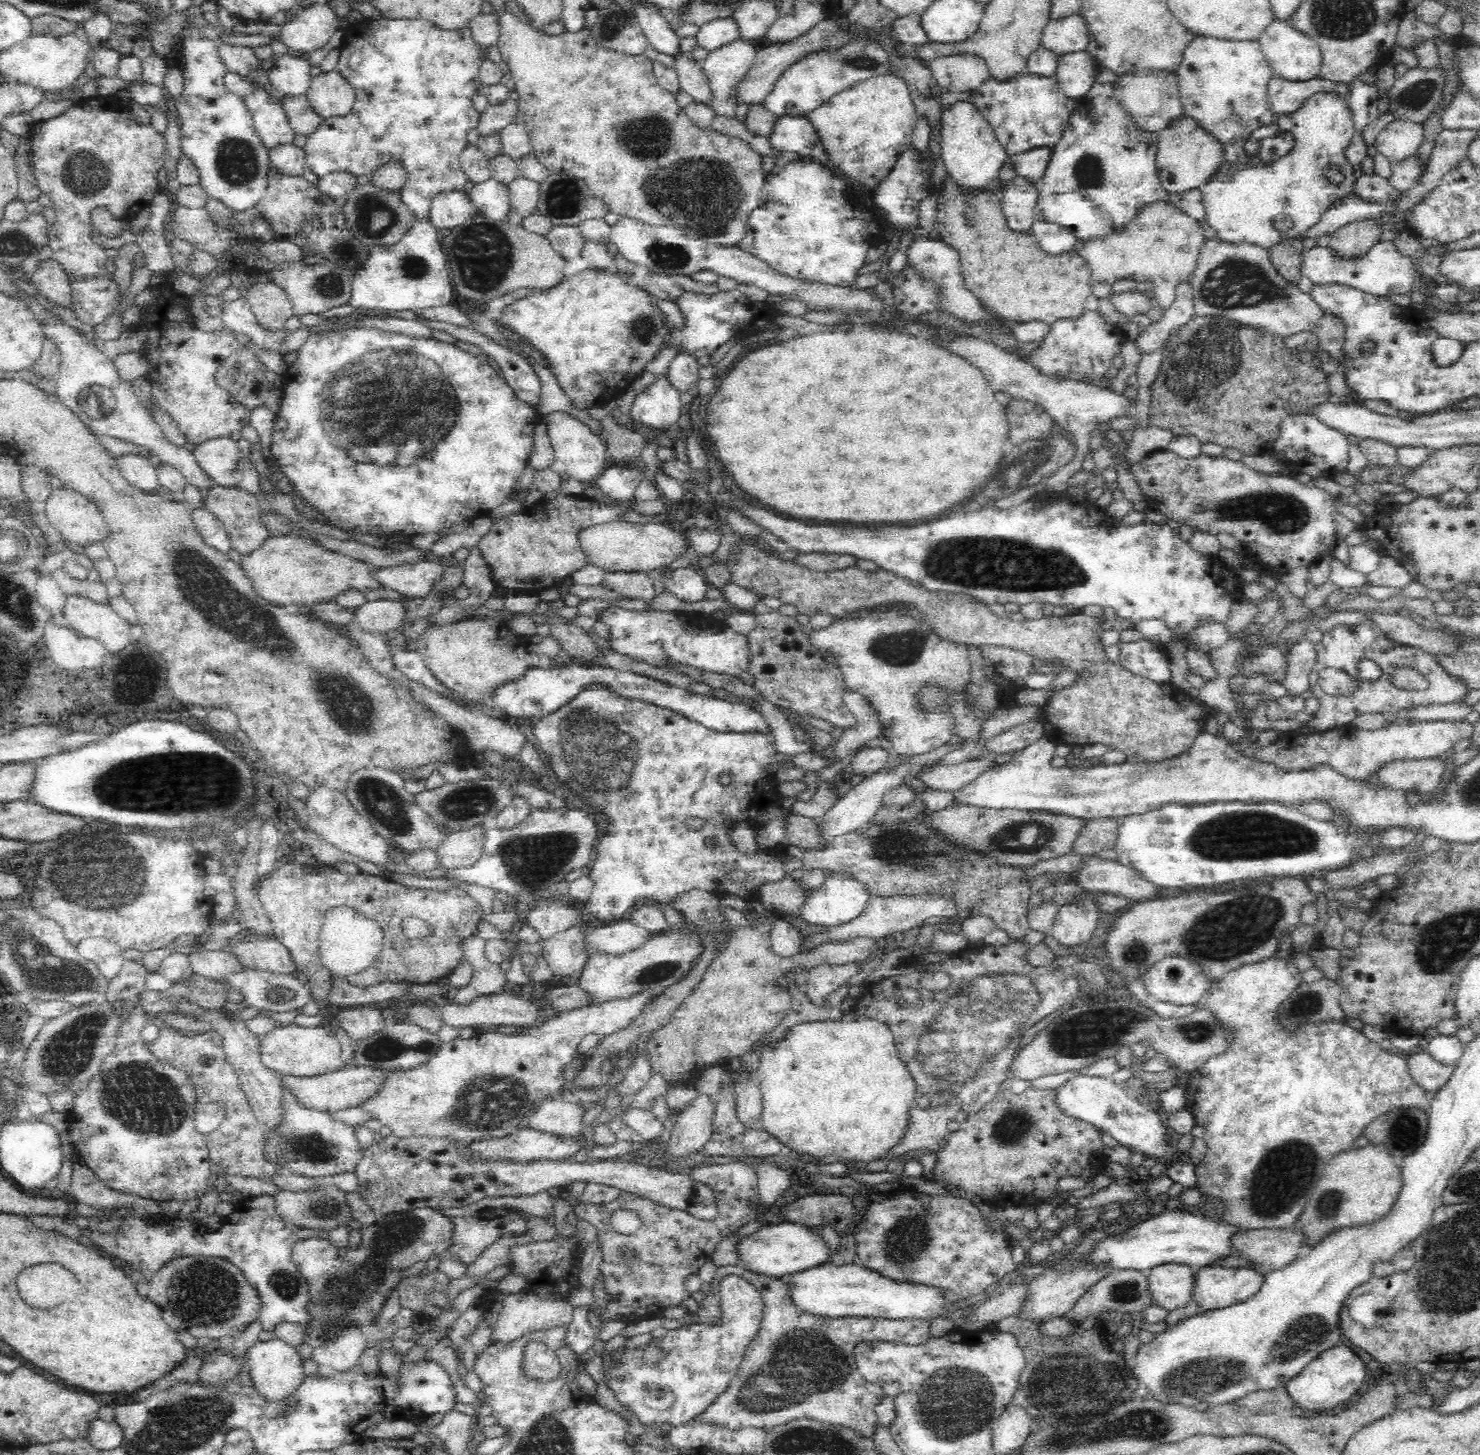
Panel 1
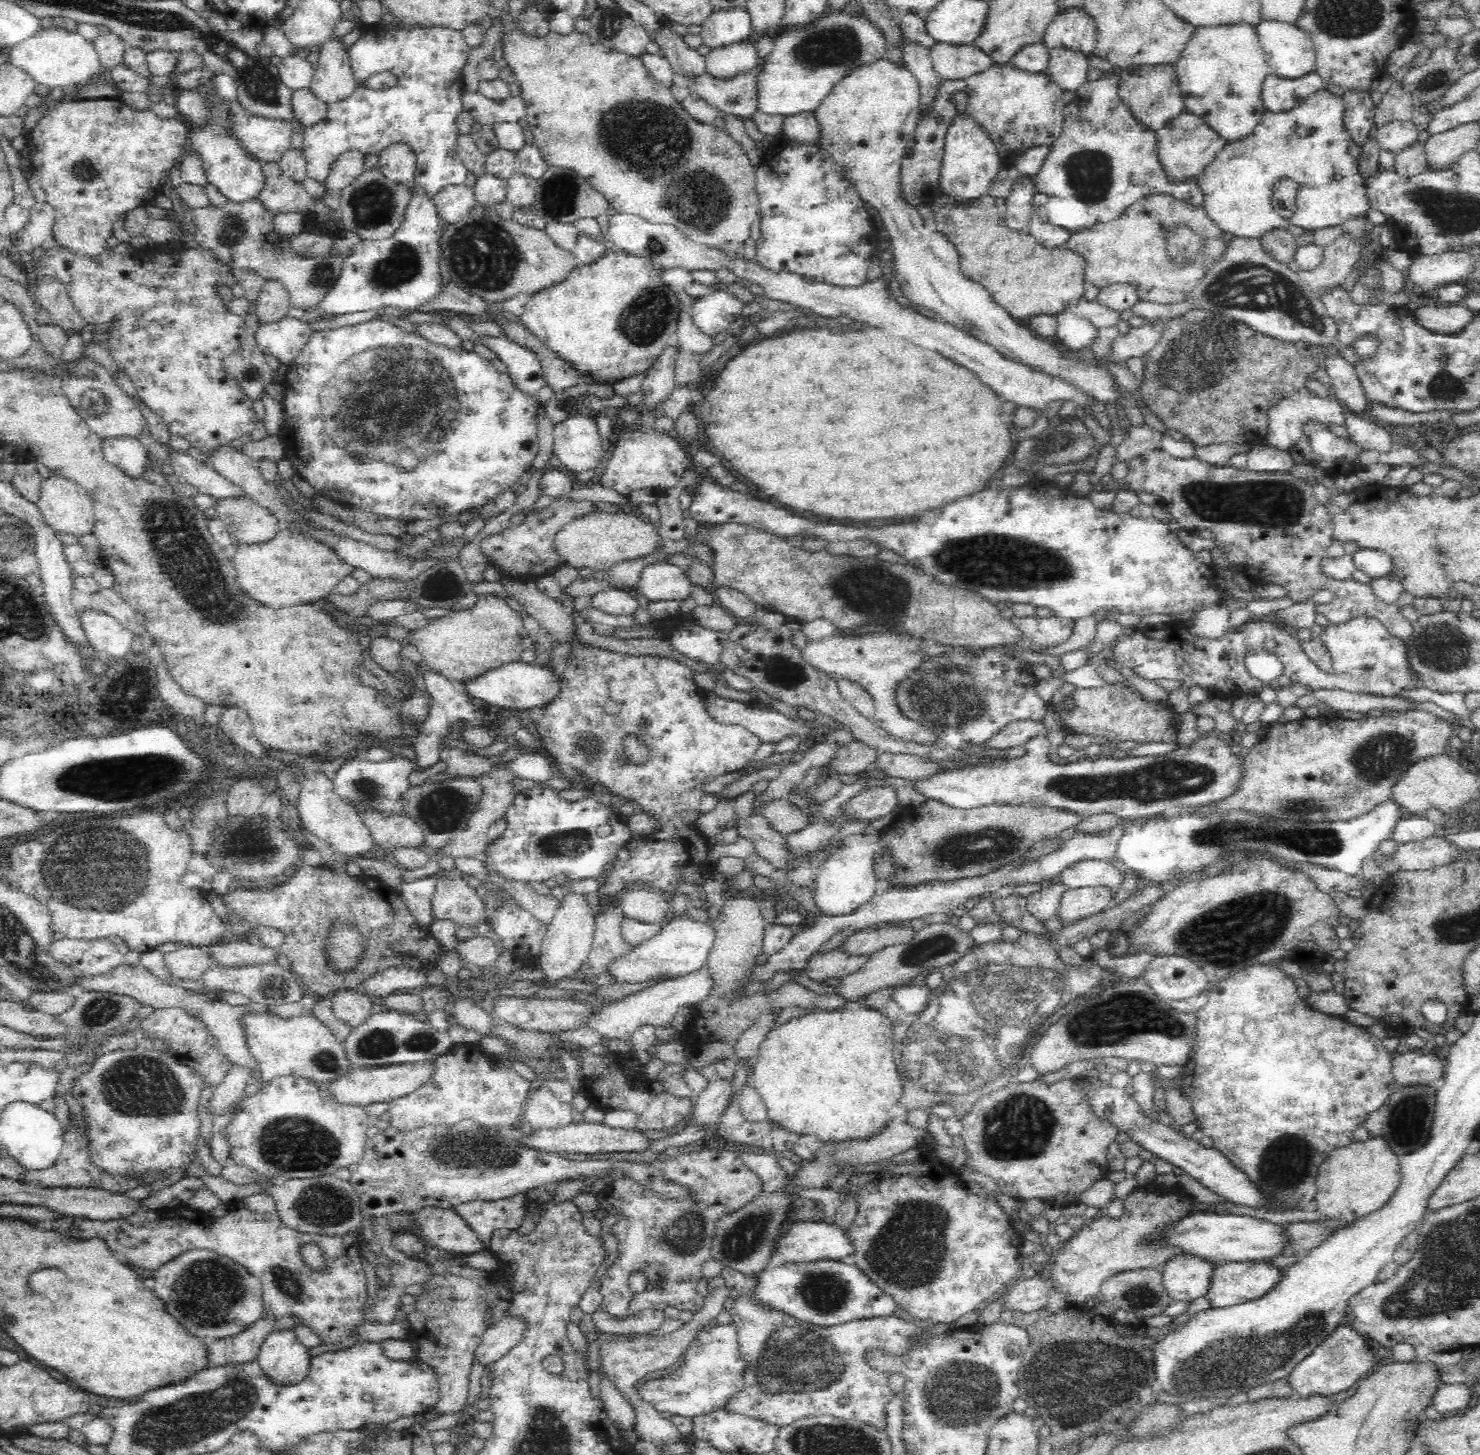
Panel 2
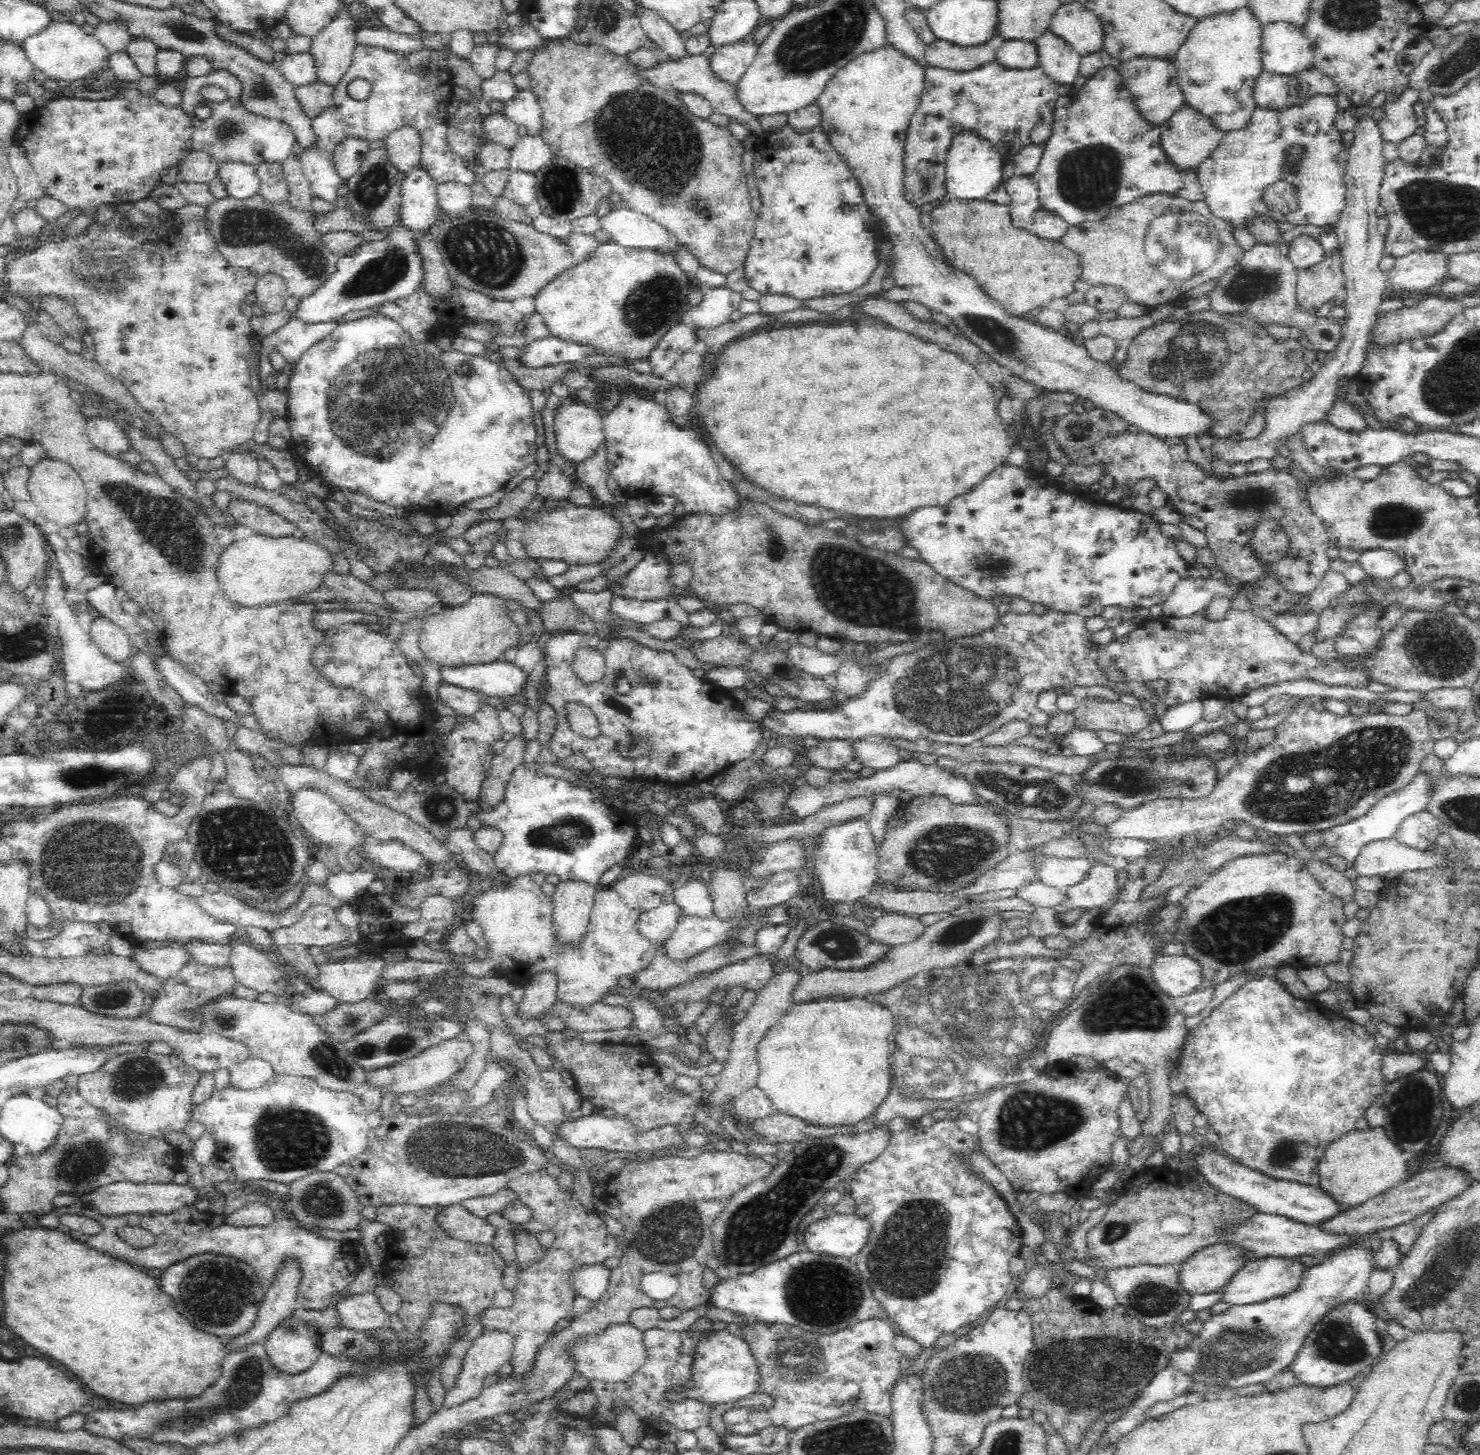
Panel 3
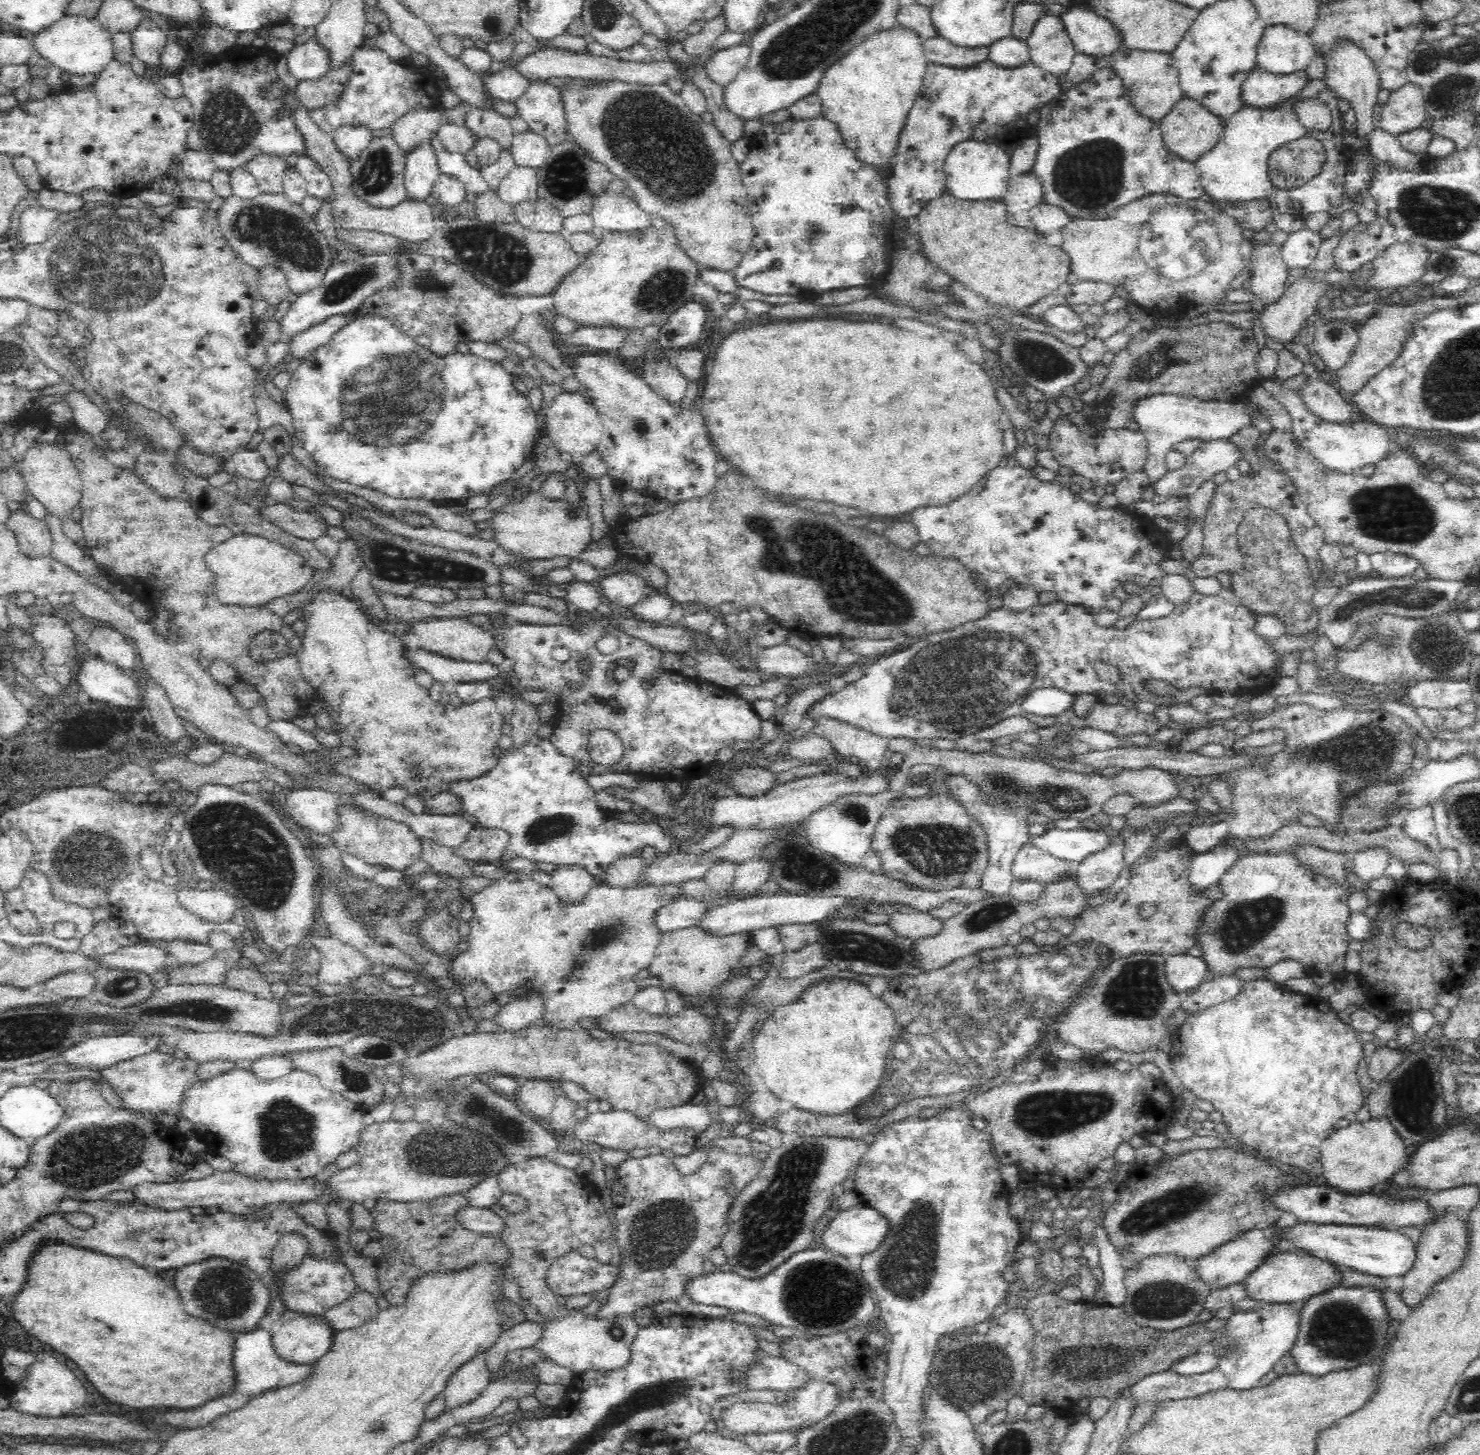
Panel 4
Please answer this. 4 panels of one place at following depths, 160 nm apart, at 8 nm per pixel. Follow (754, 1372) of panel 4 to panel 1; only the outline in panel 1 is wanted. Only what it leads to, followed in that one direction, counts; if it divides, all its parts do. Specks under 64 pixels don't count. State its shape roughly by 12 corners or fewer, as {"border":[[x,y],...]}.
{"border":[[738,1276],[718,1324],[614,1351],[606,1384],[642,1425],[700,1417],[735,1379],[763,1305]]}

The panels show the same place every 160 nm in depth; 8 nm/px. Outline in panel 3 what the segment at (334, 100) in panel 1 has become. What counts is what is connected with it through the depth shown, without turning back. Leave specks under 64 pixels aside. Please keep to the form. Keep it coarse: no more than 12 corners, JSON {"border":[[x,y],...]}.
{"border":[[340,1],[311,38],[318,81],[336,86],[352,62],[356,22]]}

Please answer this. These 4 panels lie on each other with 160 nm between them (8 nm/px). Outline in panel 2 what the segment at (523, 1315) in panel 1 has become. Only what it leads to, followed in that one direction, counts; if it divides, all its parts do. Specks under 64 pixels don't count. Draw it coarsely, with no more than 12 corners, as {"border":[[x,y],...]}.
{"border":[[511,1316],[482,1333],[473,1362],[488,1367],[520,1342],[524,1323]]}

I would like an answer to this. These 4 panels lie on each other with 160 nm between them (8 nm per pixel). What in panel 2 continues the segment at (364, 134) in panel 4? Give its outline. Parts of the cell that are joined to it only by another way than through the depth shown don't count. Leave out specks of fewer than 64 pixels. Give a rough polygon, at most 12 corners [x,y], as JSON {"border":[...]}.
{"border":[[360,149],[342,151],[331,164],[326,189],[340,189],[364,172]]}

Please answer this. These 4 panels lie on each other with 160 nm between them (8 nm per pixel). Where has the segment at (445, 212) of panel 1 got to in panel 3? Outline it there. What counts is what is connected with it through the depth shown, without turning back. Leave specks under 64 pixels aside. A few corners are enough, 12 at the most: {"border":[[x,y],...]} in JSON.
{"border":[[437,184],[437,206],[449,218],[472,208],[469,185]]}

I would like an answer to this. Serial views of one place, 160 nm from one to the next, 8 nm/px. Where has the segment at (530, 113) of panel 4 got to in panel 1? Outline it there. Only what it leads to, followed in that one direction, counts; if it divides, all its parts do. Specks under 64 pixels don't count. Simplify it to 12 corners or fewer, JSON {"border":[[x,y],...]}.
{"border":[[517,101],[488,103],[479,113],[477,131],[482,136],[499,133],[515,122]]}

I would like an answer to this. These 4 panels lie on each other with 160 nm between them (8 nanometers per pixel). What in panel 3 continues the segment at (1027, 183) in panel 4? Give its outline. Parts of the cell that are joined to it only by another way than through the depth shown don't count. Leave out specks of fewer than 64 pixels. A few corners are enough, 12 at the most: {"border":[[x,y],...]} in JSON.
{"border":[[1029,175],[1006,181],[1013,226],[1031,230],[1040,209],[1038,185]]}

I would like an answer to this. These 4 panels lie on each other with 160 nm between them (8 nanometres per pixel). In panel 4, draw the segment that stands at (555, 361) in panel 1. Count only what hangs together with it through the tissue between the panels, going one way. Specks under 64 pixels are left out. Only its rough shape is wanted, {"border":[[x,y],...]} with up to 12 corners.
{"border":[[666,219],[603,231],[551,295],[578,326],[661,327],[697,264]]}

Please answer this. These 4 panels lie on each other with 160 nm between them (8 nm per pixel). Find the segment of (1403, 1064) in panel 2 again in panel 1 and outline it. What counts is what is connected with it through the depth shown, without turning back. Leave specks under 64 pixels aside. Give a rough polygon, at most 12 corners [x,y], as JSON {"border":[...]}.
{"border":[[1419,1049],[1405,1055],[1413,1083],[1431,1094],[1454,1065]]}

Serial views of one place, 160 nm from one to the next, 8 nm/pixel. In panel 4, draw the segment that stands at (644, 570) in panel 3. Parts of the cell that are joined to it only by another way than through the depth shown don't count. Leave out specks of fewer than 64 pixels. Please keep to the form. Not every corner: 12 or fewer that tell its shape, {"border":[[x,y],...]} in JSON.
{"border":[[623,573],[596,585],[610,604],[628,609],[650,591]]}

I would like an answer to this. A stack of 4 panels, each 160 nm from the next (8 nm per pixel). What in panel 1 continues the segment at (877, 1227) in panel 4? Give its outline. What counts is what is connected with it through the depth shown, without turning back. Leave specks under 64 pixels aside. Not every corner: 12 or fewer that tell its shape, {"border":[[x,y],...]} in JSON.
{"border":[[790,1221],[742,1238],[741,1265],[774,1279],[828,1263],[819,1229]]}

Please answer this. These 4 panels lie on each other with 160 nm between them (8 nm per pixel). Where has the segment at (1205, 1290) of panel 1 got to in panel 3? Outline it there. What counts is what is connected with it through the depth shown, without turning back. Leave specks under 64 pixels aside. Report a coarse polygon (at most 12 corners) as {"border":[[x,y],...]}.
{"border":[[1278,1255],[1251,1259],[1224,1286],[1230,1306],[1286,1296],[1308,1265]]}

